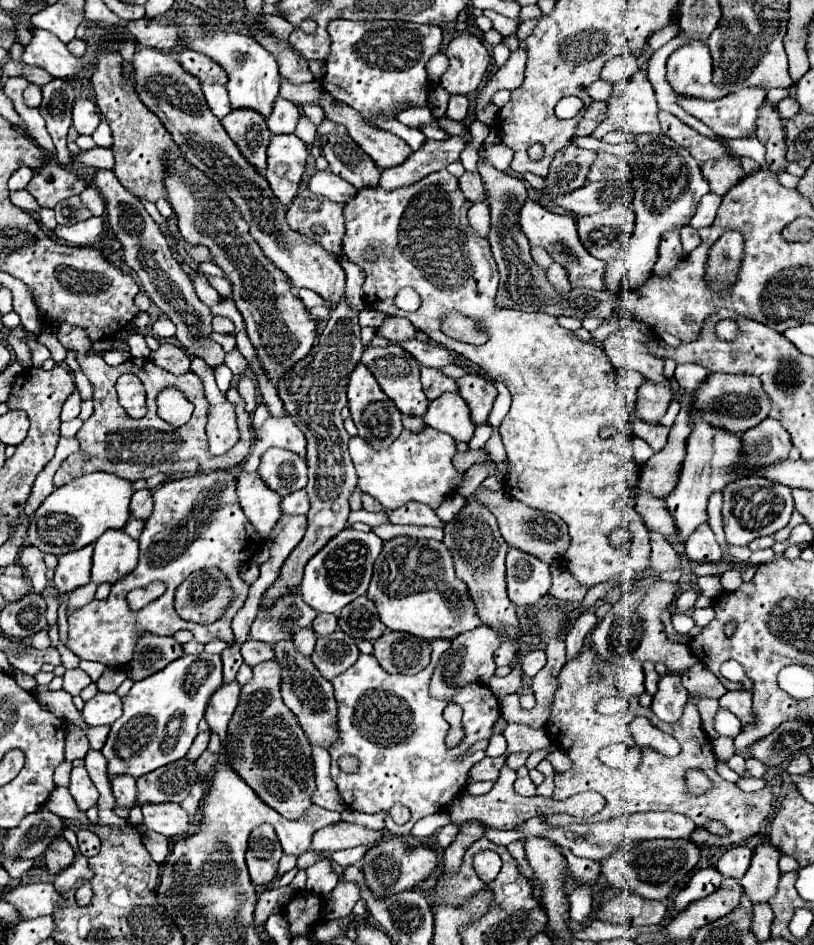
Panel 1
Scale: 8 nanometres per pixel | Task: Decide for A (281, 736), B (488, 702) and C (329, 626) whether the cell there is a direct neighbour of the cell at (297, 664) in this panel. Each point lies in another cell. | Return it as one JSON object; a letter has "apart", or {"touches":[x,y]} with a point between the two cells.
{"A":{"touches":[289,707]},"B":{"touches":[337,714]},"C":"apart"}

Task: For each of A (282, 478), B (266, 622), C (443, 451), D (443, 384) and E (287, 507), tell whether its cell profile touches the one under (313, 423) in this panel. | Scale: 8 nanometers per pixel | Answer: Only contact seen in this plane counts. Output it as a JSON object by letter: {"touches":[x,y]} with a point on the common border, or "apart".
{"A":{"touches":[306,472]},"B":{"touches":[277,598]},"C":{"touches":[352,462]},"D":"apart","E":{"touches":[308,501]}}

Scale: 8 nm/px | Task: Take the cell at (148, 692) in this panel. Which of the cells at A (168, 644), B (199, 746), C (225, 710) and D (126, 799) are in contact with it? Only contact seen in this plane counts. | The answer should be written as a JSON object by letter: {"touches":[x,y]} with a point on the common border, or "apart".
{"A":{"touches":[159,670]},"B":{"touches":[191,745]},"C":{"touches":[210,697]},"D":{"touches":[124,774]}}

